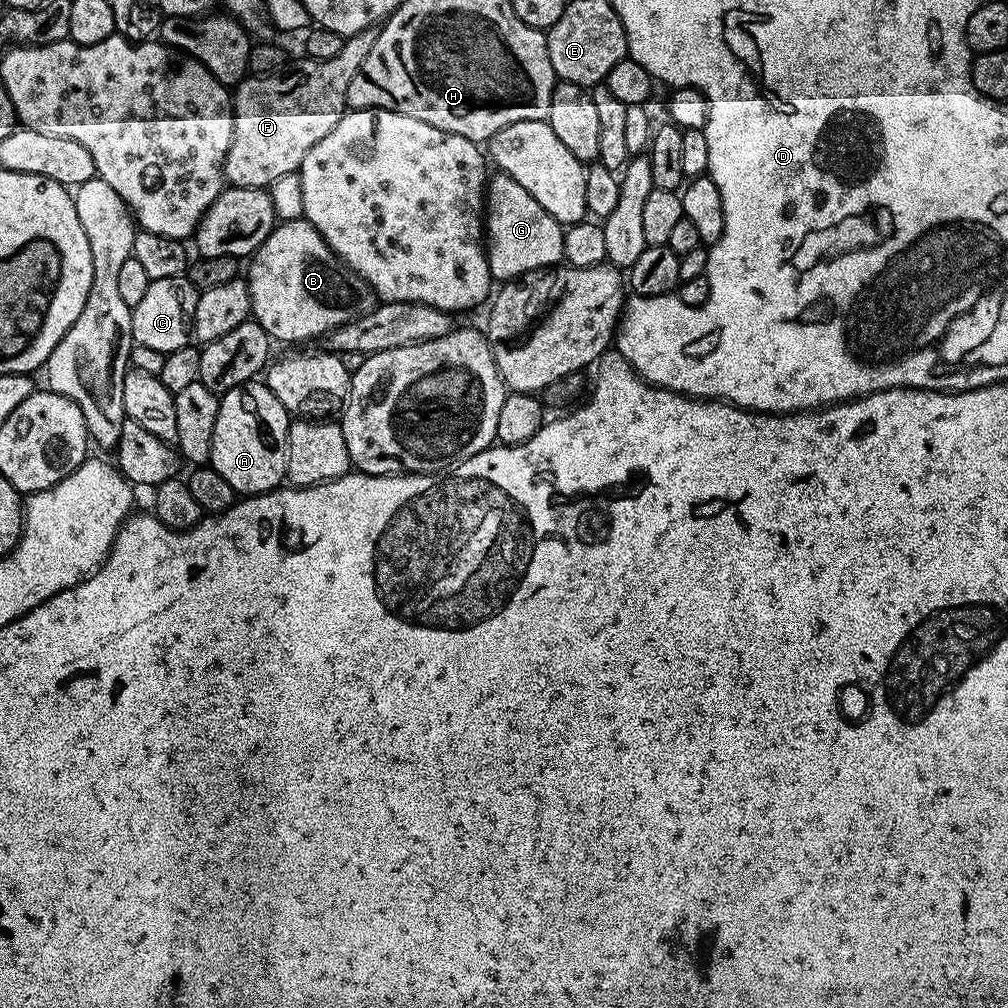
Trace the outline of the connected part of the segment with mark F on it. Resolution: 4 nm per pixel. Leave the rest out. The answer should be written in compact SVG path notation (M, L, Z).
M379 27L367 28L347 37L342 50L338 50L334 58L303 58L297 64L289 63L283 70L270 76L252 74L235 85L232 117L236 121L228 157L222 165L225 181L234 188L268 188L282 178L282 174L299 173L306 154L310 154L310 146L322 142L322 138L326 138L326 134L330 134L330 130L334 130L334 126L338 126L344 117L346 90L350 90L350 81L354 79L354 74L358 74L362 62L366 62L366 54L370 54L370 46L374 46L379 33Z

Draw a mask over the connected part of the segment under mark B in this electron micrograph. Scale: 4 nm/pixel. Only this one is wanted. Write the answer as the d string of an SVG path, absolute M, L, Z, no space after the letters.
M303 218L277 223L266 242L262 242L260 249L252 253L250 263L252 265L249 268L247 265L246 268L246 283L252 294L251 315L267 330L273 341L312 340L320 335L323 337L338 325L357 320L378 306L376 291L343 260L336 259L320 231Z

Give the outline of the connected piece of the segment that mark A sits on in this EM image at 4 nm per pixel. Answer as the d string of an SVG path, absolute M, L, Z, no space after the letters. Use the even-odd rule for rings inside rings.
M259 379L249 380L248 383L243 384L242 386L234 386L234 390L230 390L229 392L223 393L223 395L220 396L220 409L218 410L218 422L214 422L214 438L212 439L212 459L210 461L211 468L214 469L215 472L218 474L222 474L222 478L226 478L226 482L230 482L230 486L234 489L234 491L237 492L237 494L255 494L258 492L270 492L273 488L281 487L285 483L286 477L288 475L288 425L290 423L290 412L289 409L284 408L282 406L282 402L278 402L278 398L274 398L274 394L271 390L268 389L267 383L261 382ZM250 404L256 408L256 404L260 404L260 412L266 412L266 424L262 424L262 426L258 426L256 424L256 420L252 420L250 418ZM274 406L278 408L278 412L281 412L282 410L282 436L278 438L278 432L276 432L276 436L272 434L274 430L272 430L272 416L274 416ZM266 430L266 446L262 446L262 442L260 442L260 438L258 438L258 434L260 432L264 432Z

